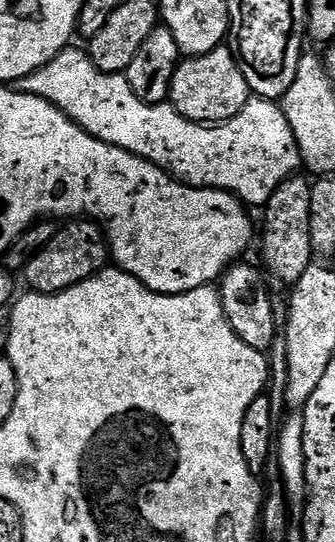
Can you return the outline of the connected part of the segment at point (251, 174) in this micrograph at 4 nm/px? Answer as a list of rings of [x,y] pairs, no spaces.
[[[67,47],[60,51],[60,55],[56,55],[56,59],[52,59],[52,63],[32,71],[32,75],[24,75],[24,79],[16,83],[17,89],[21,93],[48,99],[60,111],[67,113],[81,129],[88,131],[88,135],[98,137],[112,147],[132,151],[132,155],[151,161],[186,185],[197,189],[223,189],[226,193],[232,193],[247,207],[264,207],[268,199],[272,199],[276,187],[280,187],[280,183],[299,172],[303,162],[296,135],[293,134],[279,102],[251,96],[232,119],[217,123],[189,121],[180,116],[169,103],[149,105],[136,99],[132,87],[128,87],[126,76],[100,71],[90,62],[89,52],[85,48],[74,48]]]

